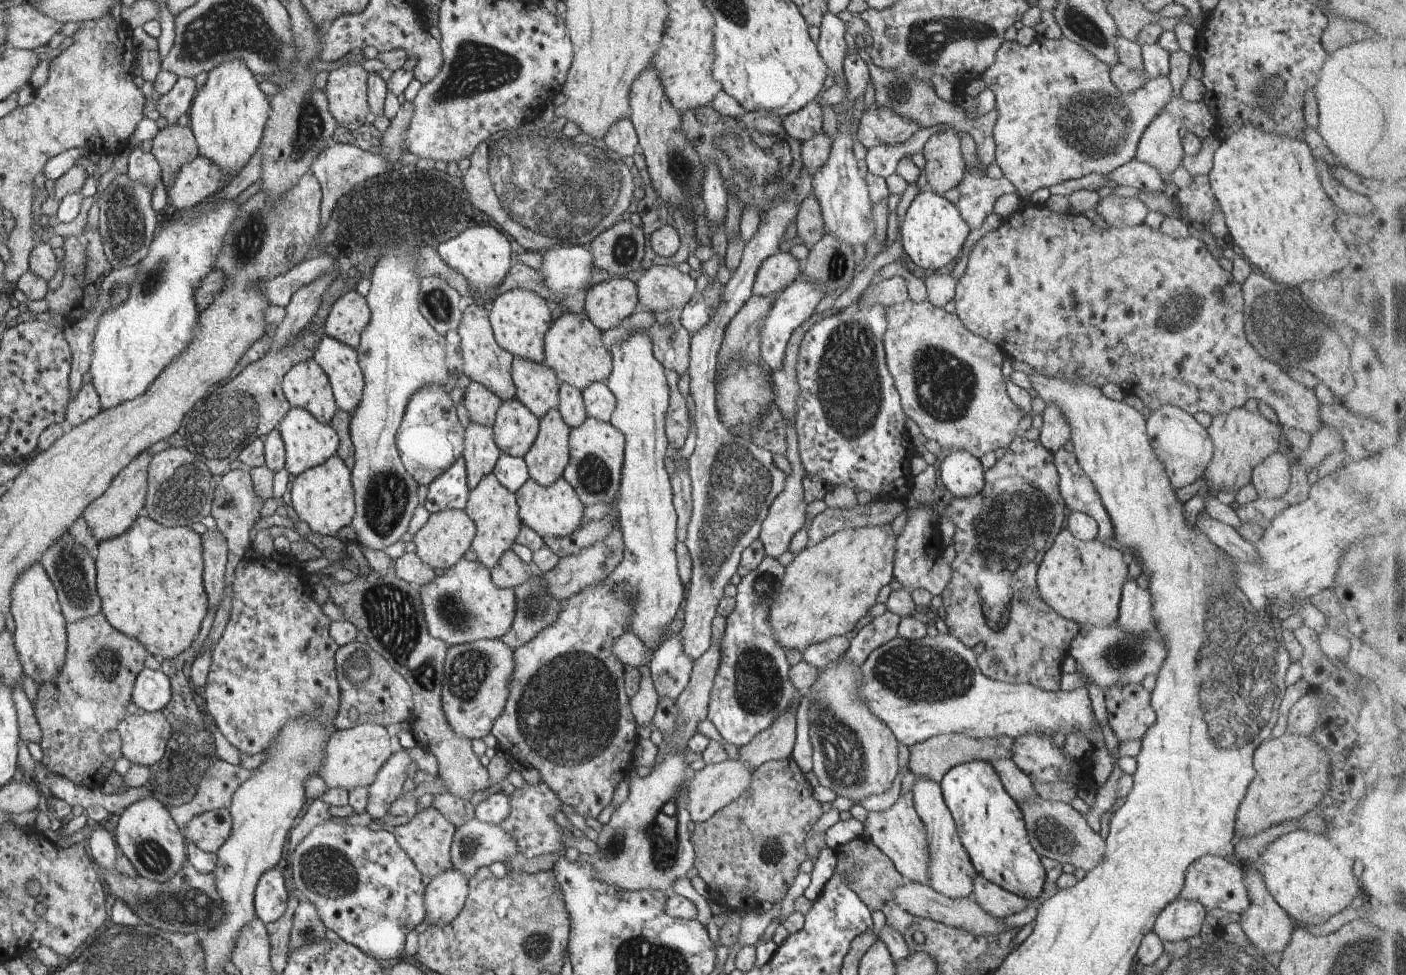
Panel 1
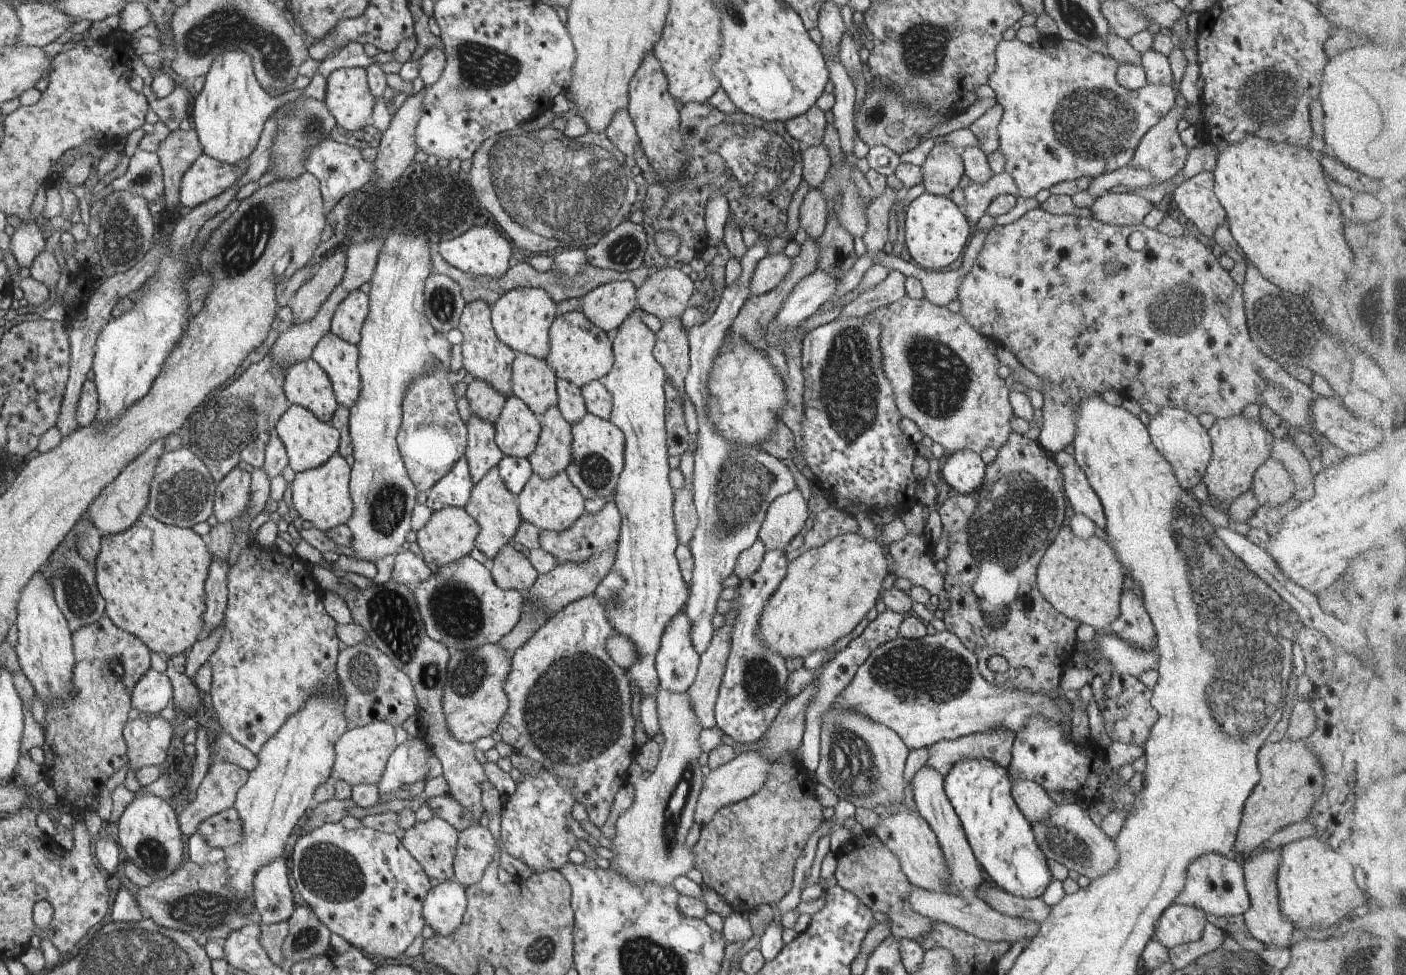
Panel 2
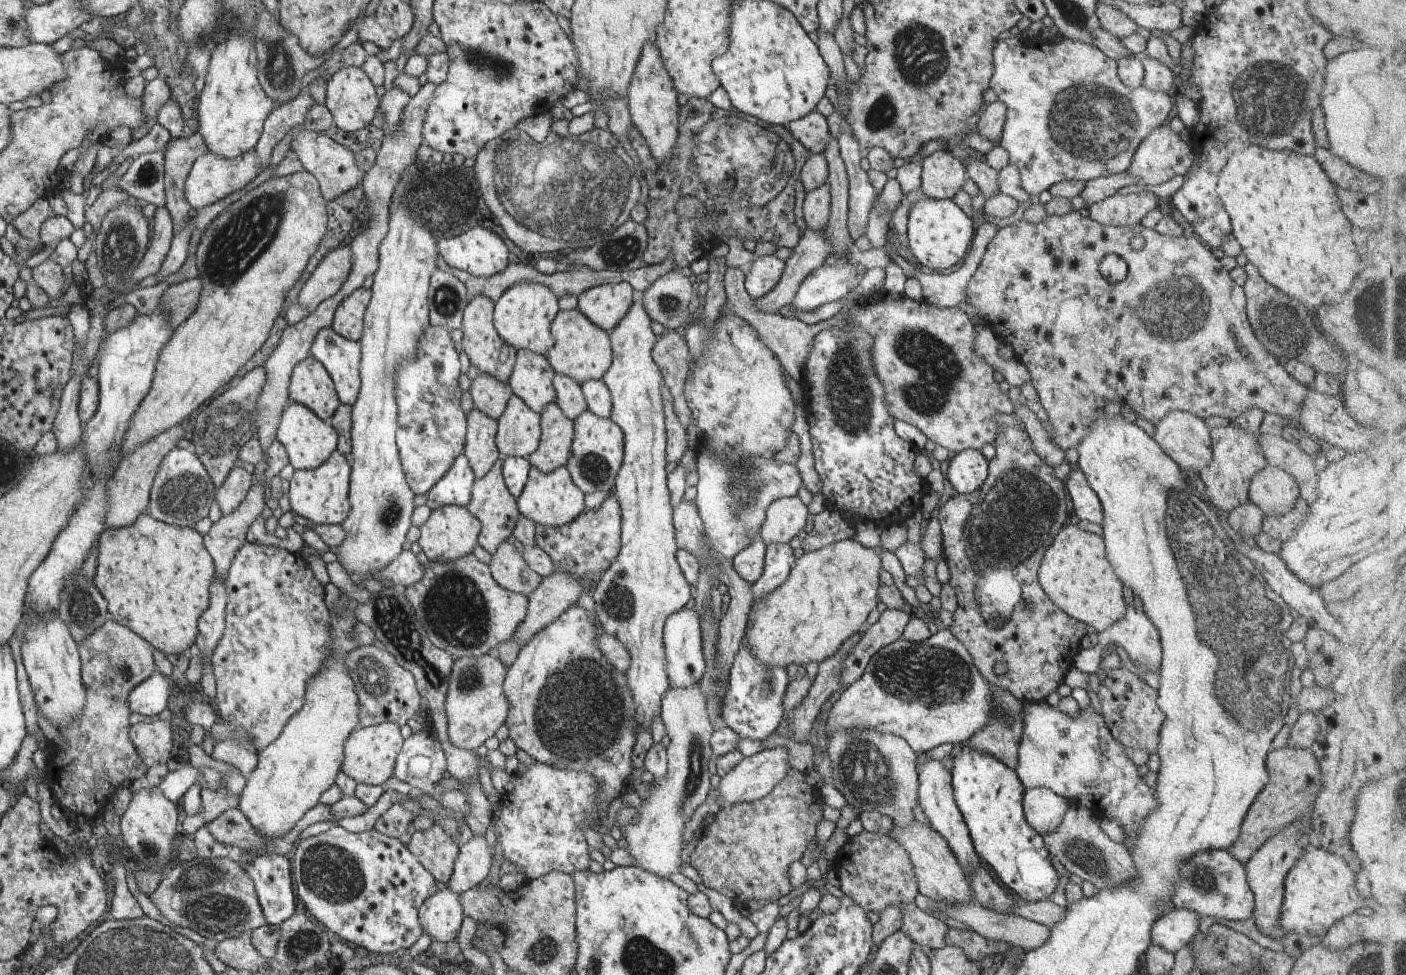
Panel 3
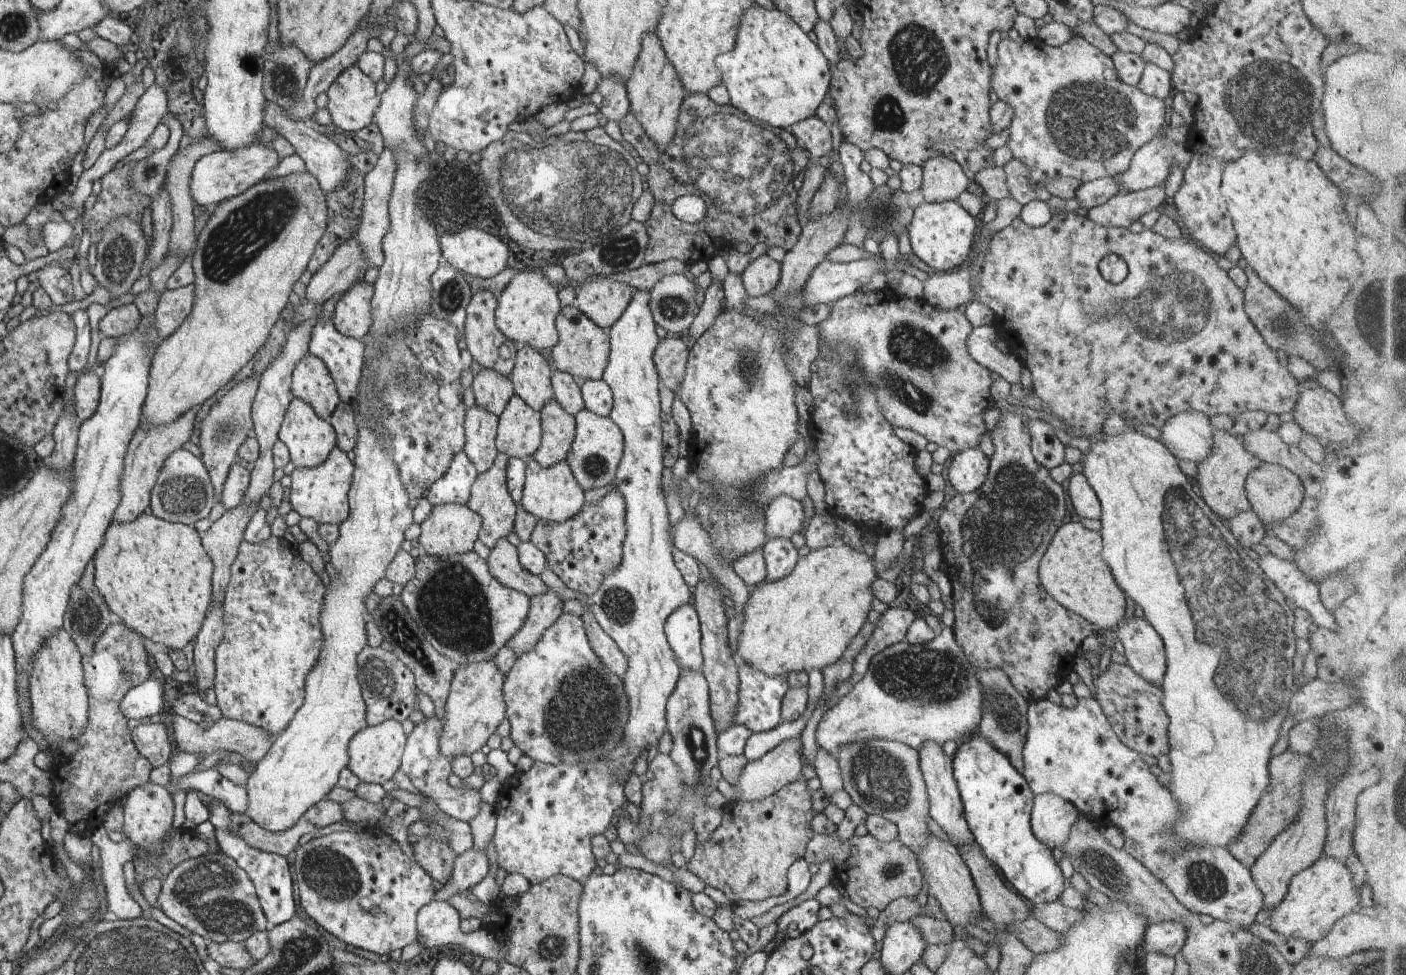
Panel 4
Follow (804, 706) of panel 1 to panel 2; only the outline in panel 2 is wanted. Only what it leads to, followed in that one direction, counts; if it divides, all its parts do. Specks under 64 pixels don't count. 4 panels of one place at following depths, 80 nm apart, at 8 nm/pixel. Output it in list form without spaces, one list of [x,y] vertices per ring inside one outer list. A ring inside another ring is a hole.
[[[887,608],[884,609],[873,621],[867,623],[865,629],[859,636],[851,640],[842,651],[839,651],[831,660],[829,660],[829,662],[827,662],[827,664],[825,664],[818,676],[818,689],[816,690],[816,695],[806,710],[802,742],[800,743],[799,748],[797,748],[797,750],[800,749],[801,751],[799,765],[805,772],[813,772],[818,765],[819,741],[823,715],[830,709],[830,707],[832,707],[836,696],[848,686],[856,673],[856,668],[859,668],[859,666],[865,662],[865,659],[869,654],[871,654],[871,652],[878,646],[899,636],[898,632],[900,624],[904,617],[905,614],[896,613]]]

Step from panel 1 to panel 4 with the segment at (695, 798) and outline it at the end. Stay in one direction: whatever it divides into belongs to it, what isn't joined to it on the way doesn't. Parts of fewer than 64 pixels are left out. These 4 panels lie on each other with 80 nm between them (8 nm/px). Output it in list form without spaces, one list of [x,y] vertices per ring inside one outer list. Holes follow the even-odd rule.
[[[791,737],[782,740],[757,760],[747,762],[733,787],[737,790],[740,801],[758,801],[777,792],[787,783],[801,779],[802,776],[801,741],[799,737]]]

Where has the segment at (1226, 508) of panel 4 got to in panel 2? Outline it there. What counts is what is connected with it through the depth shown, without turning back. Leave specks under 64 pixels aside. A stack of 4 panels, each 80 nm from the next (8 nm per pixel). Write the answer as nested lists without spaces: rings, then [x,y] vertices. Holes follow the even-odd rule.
[[[1241,414],[1217,419],[1206,431],[1212,451],[1201,481],[1206,485],[1207,494],[1216,496],[1217,500],[1236,499],[1249,490],[1254,472],[1270,458],[1272,437],[1259,422],[1246,420]]]

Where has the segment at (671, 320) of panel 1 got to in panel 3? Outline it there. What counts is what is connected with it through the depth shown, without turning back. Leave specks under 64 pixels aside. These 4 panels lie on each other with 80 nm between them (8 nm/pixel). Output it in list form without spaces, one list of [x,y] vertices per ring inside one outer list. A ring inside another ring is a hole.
[[[664,329],[656,339],[651,358],[658,366],[662,384],[672,396],[673,410],[681,427],[685,430],[692,422],[690,410],[684,397],[684,382],[691,356],[681,330]]]

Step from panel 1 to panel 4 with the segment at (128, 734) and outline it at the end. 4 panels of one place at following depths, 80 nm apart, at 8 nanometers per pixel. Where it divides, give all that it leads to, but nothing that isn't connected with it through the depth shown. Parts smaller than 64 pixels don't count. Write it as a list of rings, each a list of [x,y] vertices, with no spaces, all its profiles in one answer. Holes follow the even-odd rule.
[[[141,721],[132,729],[132,742],[153,767],[168,764],[167,756],[171,752],[171,744],[163,724],[145,724]]]

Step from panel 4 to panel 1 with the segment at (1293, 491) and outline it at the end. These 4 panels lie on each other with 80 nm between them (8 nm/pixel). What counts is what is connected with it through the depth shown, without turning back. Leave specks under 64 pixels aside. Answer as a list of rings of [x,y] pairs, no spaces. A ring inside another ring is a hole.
[[[1279,452],[1264,458],[1252,468],[1251,482],[1258,498],[1280,499],[1289,486],[1288,460]]]

